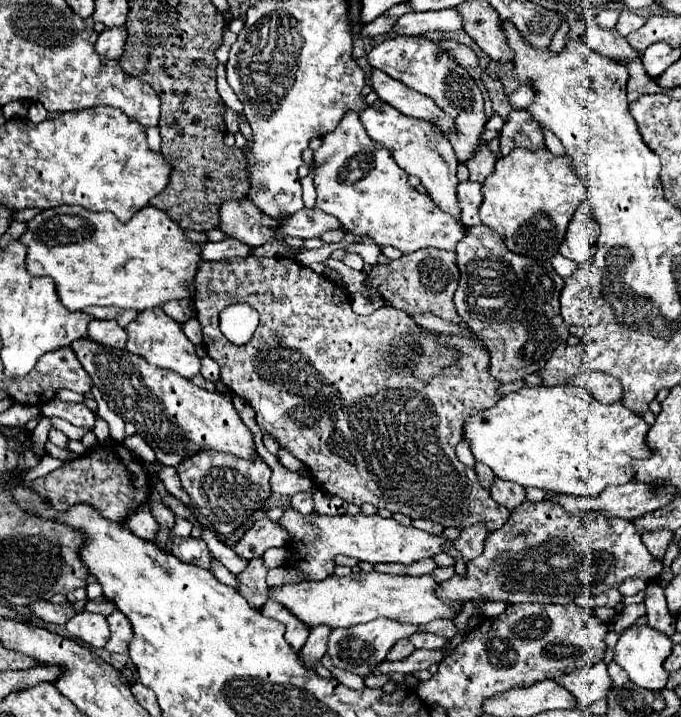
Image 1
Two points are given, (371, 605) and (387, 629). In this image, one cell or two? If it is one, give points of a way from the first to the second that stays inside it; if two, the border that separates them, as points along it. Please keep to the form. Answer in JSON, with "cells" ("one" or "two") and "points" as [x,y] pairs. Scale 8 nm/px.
{"cells":"two","points":[[332,631],[335,628],[352,628],[353,626],[366,624],[379,618],[388,618],[389,620],[396,620],[402,623],[414,624],[418,627]]}

